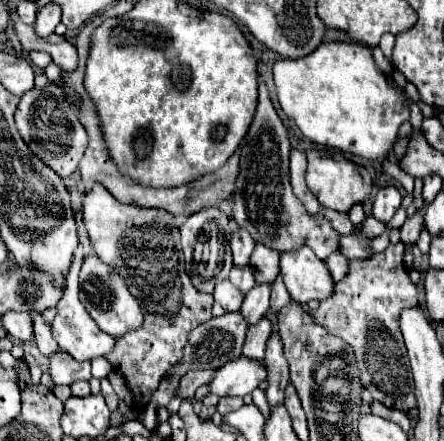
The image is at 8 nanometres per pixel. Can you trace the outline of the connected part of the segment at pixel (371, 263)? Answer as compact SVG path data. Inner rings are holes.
M389 244L371 260L355 260L349 266L349 274L337 282L335 294L313 310L313 320L331 334L343 338L353 346L359 358L361 382L373 394L373 398L389 408L411 410L415 408L413 374L407 362L407 350L399 328L399 316L403 308L419 306L415 284L409 280L403 264L403 244Z

